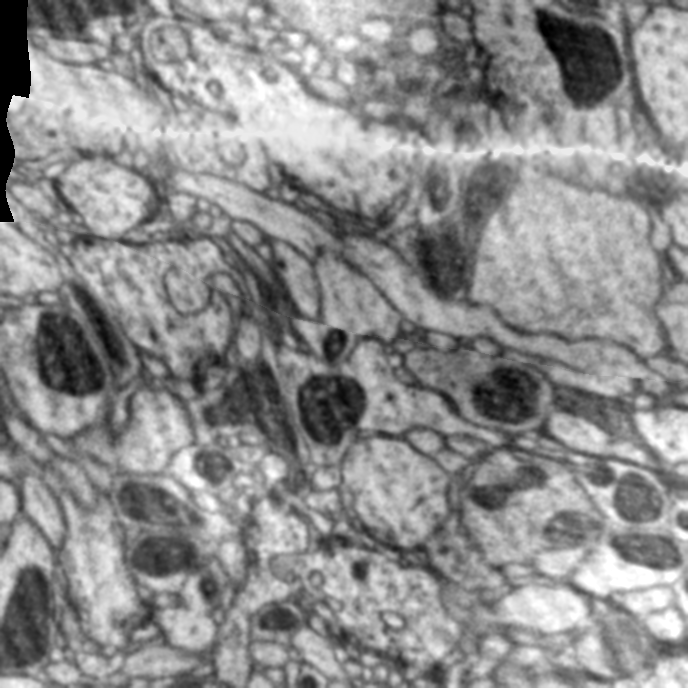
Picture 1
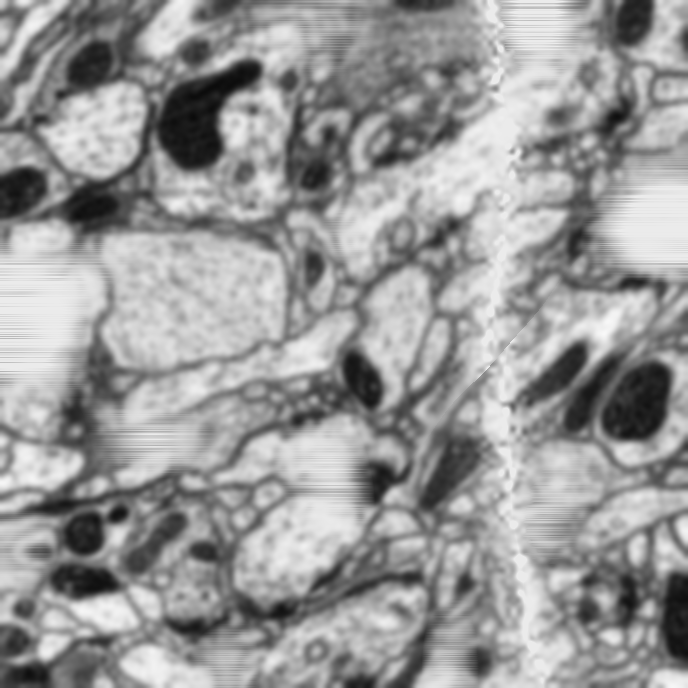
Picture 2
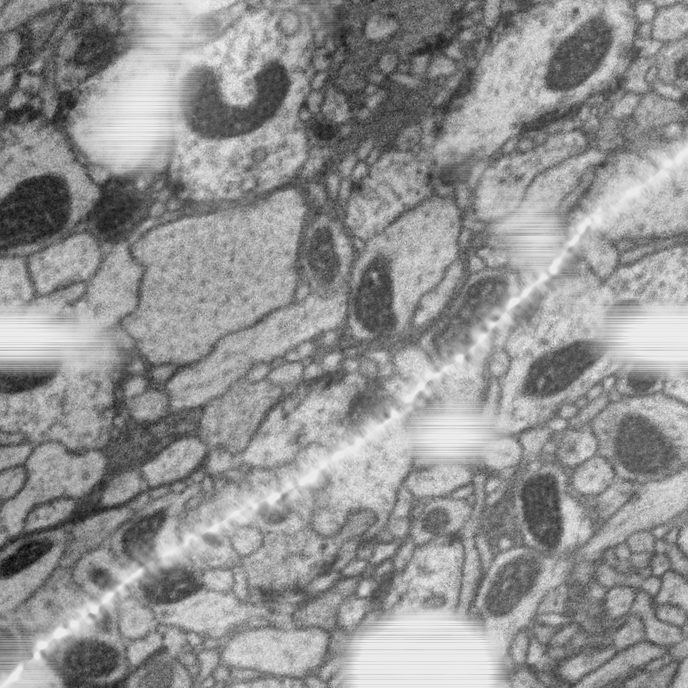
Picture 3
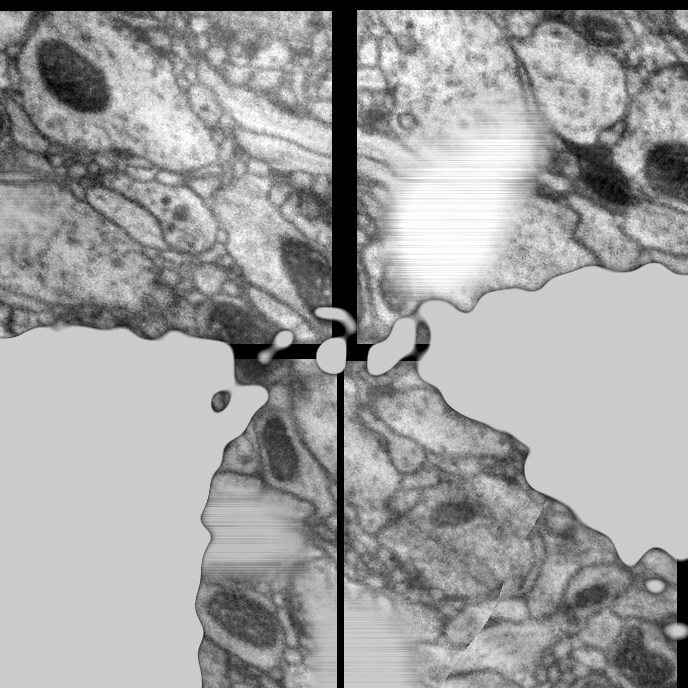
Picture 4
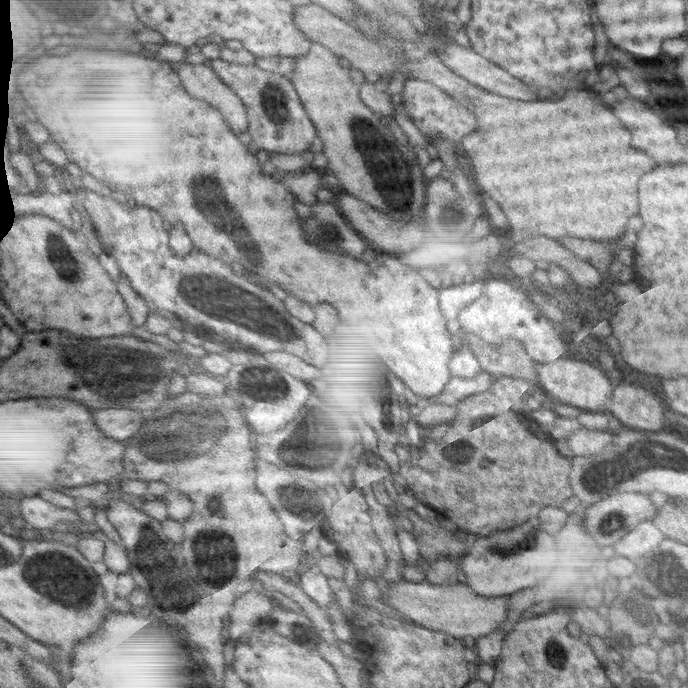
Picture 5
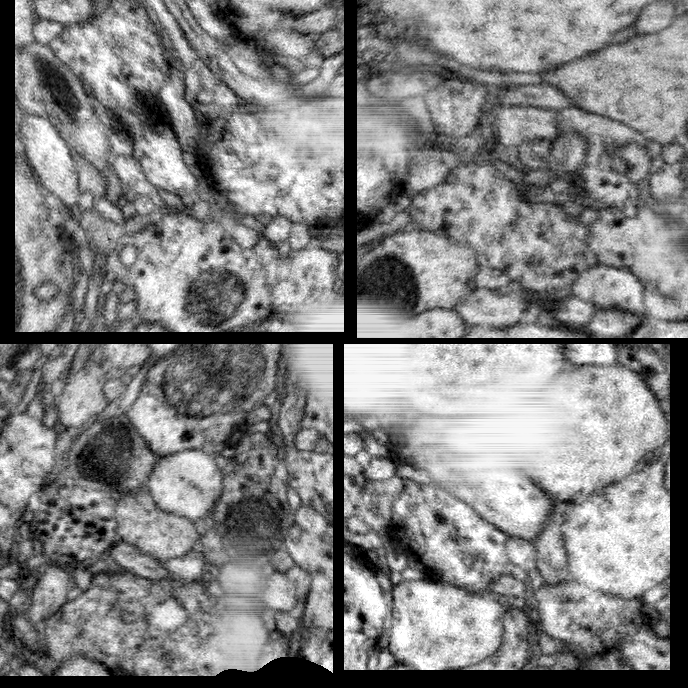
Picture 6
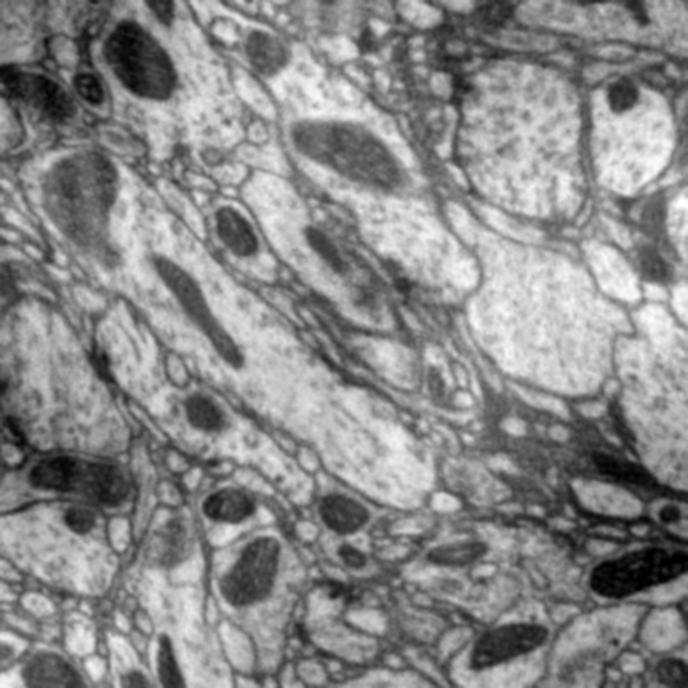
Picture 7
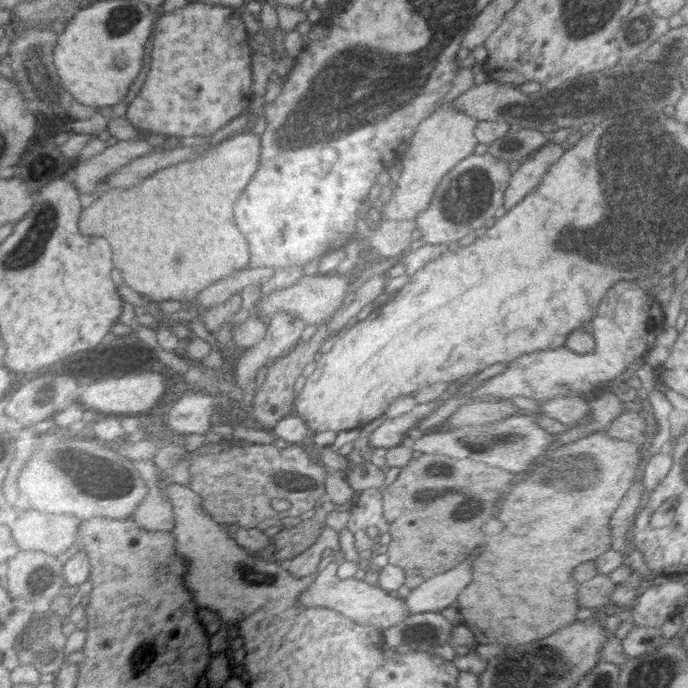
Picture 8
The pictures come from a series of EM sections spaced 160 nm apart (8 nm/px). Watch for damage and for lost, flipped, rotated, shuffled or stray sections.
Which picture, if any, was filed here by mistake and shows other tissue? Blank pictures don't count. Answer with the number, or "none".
6

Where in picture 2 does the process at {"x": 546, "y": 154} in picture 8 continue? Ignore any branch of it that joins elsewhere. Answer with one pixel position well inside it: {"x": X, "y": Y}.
{"x": 540, "y": 227}

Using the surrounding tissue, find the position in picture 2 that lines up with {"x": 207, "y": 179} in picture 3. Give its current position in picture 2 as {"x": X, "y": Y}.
{"x": 186, "y": 201}

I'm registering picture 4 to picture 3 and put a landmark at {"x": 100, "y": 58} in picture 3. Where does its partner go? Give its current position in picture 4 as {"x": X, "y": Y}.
{"x": 586, "y": 26}

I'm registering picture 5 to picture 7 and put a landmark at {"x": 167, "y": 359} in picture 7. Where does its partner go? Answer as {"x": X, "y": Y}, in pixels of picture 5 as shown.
{"x": 171, "y": 251}

